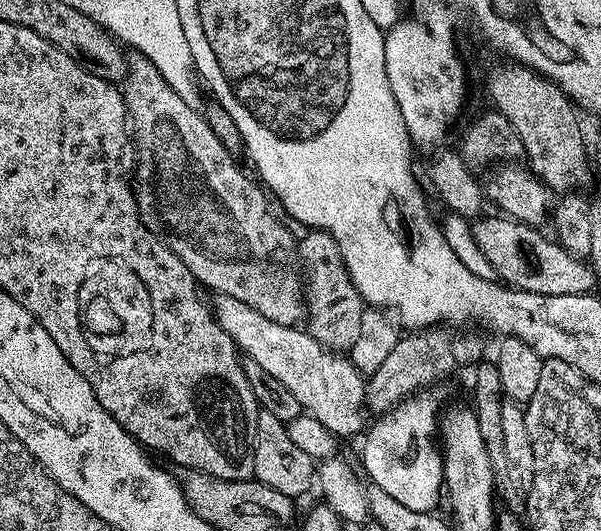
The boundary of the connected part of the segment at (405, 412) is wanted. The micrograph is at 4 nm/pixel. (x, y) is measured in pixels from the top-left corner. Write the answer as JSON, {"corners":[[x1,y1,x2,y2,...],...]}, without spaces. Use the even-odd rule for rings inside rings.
{"corners":[[421,391,389,409,366,433,364,469,368,472,367,480,382,487,382,491,398,499,398,503,410,507,410,511,430,513,437,508,440,497,442,501,444,458,434,436,441,413,440,401,432,391]]}

